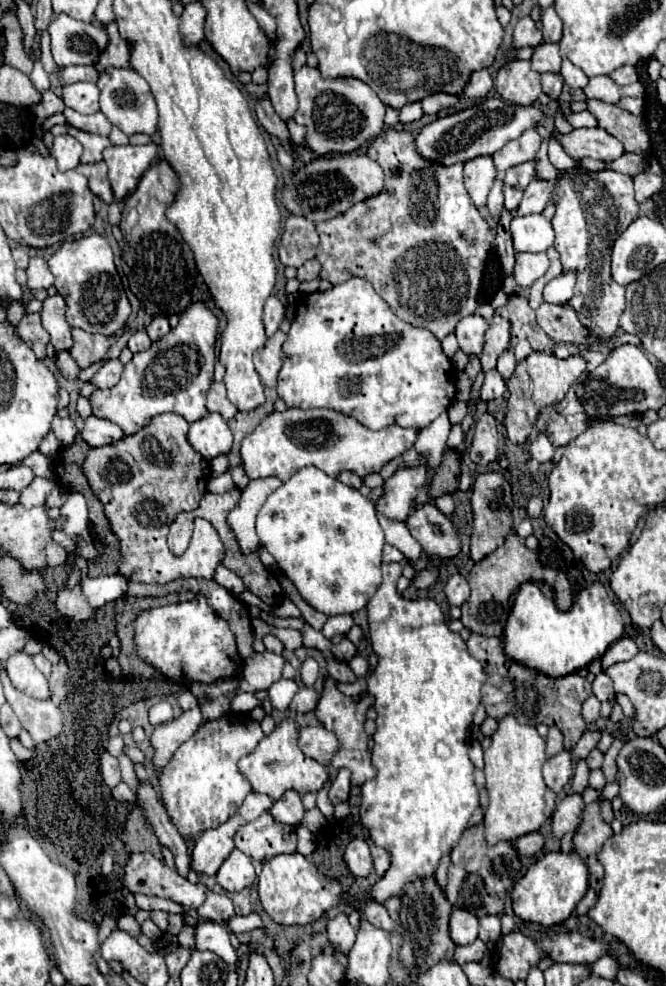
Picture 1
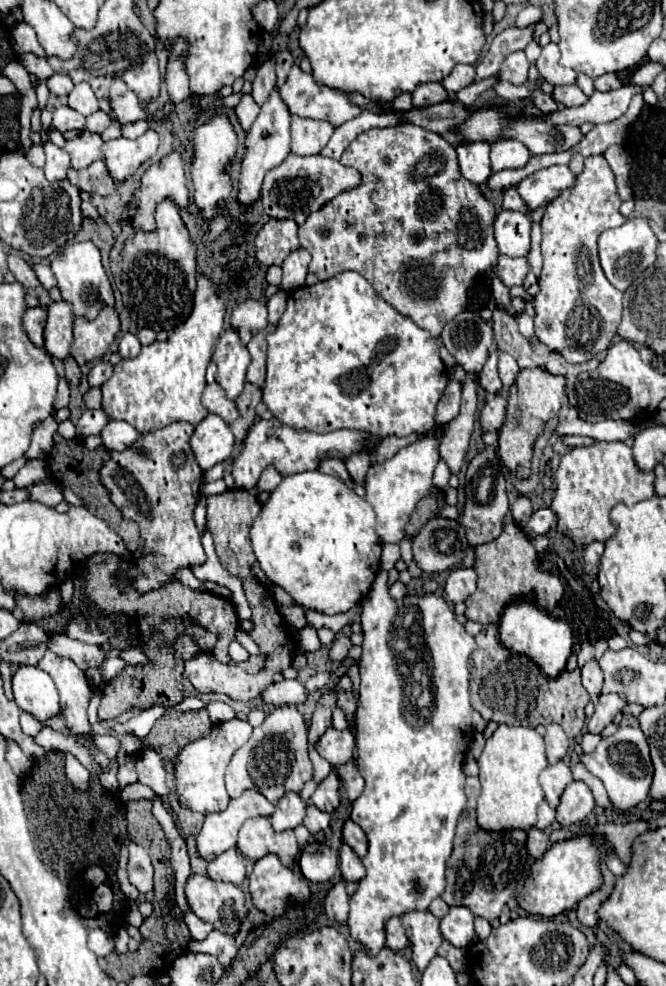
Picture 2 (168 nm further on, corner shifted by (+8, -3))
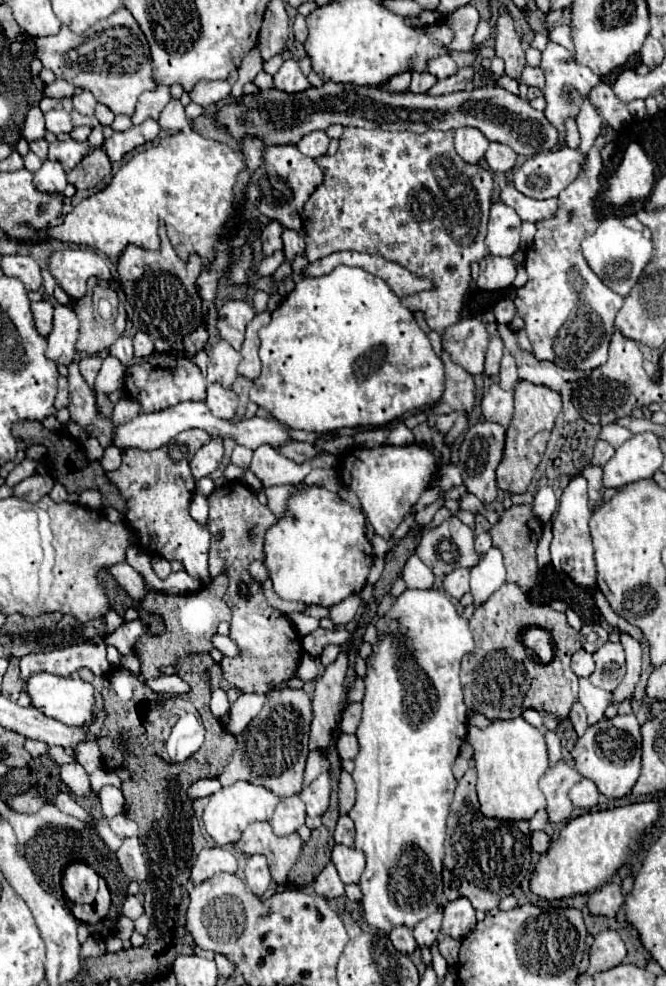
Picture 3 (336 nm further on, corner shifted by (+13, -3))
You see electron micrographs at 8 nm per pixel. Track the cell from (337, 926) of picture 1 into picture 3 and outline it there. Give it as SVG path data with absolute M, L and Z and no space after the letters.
M329 862L321 874L313 880L313 890L315 894L319 896L327 896L327 898L337 898L337 896L343 896L345 894L345 884L341 882L333 862Z

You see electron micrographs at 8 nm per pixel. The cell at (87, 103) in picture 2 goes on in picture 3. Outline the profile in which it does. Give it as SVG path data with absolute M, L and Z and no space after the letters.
M87 90L81 92L79 96L73 96L73 106L75 106L75 110L81 112L81 114L93 114L95 104L97 104L95 96L93 96L91 92L87 92Z

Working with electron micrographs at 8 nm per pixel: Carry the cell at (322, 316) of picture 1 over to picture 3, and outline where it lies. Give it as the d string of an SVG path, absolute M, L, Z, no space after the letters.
M337 266L331 274L327 276L319 276L319 278L301 278L295 286L295 290L285 298L285 302L273 312L273 320L263 326L259 330L259 338L261 338L261 348L259 348L259 356L263 362L263 370L259 374L259 378L253 382L253 388L249 392L251 400L269 410L279 422L291 426L291 428L299 428L299 430L307 430L307 432L331 432L337 428L355 428L355 426L381 426L405 412L413 412L417 408L429 406L433 402L437 402L443 396L445 390L445 366L441 362L441 358L433 352L431 342L427 338L427 334L419 328L417 320L413 318L411 310L407 310L401 302L401 298L389 288L389 284L385 280L381 280L379 276L373 276L369 272L365 272L363 268L355 268L355 266Z

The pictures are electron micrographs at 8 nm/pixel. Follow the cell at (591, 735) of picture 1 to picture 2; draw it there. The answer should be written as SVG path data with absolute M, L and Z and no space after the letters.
M618 694L600 696L598 702L596 702L596 712L586 724L586 732L600 734L614 720L614 716L620 712L622 706L624 706L624 700Z

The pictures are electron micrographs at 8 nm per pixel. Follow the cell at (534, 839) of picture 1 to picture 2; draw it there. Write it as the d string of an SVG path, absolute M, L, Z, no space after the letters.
M532 828L532 830L528 832L526 850L528 850L528 854L530 854L532 858L540 858L540 856L548 850L548 846L550 846L550 840L548 840L548 836L546 836L542 830Z

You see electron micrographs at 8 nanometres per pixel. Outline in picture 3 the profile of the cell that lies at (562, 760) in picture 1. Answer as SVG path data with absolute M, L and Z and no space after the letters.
M559 762L547 770L547 774L539 780L539 788L547 798L547 814L553 824L563 824L571 818L575 806L569 800L569 790L583 776L569 766L567 762Z

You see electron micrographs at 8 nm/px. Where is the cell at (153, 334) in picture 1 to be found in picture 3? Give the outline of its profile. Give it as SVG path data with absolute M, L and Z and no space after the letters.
M137 332L135 336L133 336L133 346L135 346L135 358L147 358L147 356L151 356L153 352L155 352L155 346L153 346L153 340L151 340L151 336L149 334L145 334L145 332Z

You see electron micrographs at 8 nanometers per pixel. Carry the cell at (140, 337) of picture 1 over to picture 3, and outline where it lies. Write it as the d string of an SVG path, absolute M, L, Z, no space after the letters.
M121 336L111 348L109 348L109 354L119 358L123 364L127 364L131 360L131 354L133 354L133 346L131 346L131 338L129 336Z

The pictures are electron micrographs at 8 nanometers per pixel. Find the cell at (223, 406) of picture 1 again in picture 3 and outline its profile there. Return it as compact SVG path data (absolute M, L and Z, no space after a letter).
M217 382L207 386L207 400L205 400L205 404L209 406L213 416L231 420L235 410L237 410L237 402L239 402L239 398L237 398L237 394L231 388L223 388Z

